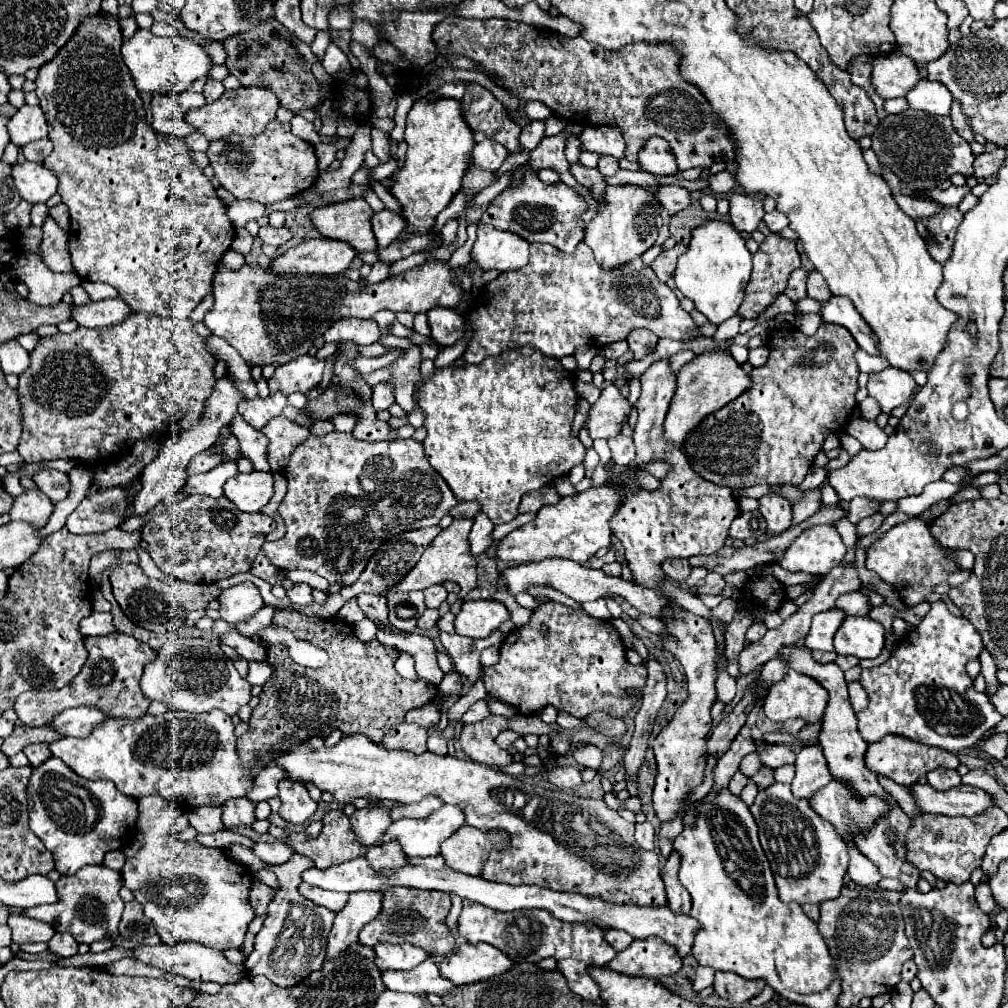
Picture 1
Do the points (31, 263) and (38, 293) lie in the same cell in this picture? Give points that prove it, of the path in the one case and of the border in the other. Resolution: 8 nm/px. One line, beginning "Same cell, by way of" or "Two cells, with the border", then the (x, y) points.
Same cell, by way of (35, 278)

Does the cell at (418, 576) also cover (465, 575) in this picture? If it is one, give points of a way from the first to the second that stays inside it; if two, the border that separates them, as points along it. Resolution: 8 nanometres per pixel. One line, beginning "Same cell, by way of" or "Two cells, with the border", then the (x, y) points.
Same cell, by way of (442, 571)

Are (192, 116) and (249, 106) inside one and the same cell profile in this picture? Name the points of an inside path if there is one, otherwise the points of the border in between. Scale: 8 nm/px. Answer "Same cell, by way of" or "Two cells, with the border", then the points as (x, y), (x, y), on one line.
Same cell, by way of (241, 113)

